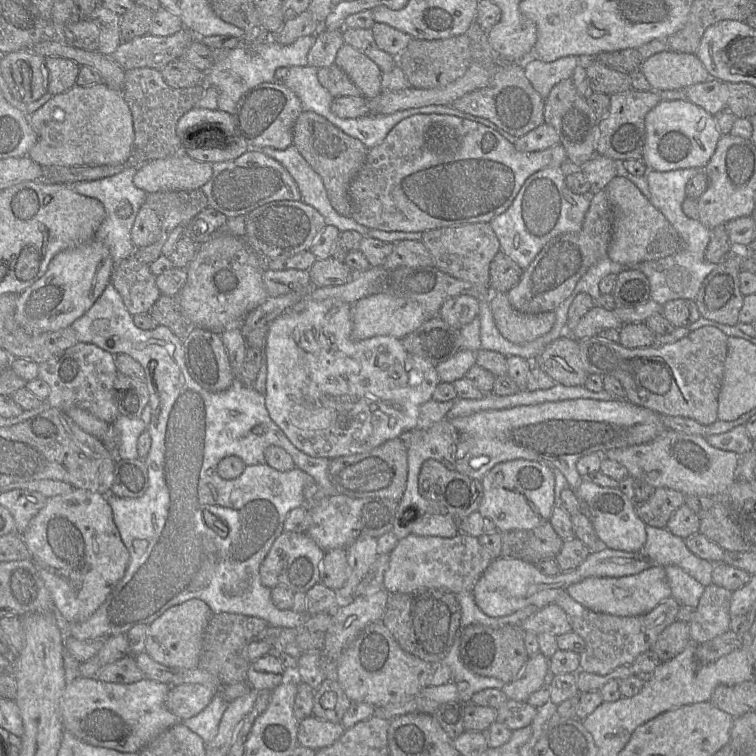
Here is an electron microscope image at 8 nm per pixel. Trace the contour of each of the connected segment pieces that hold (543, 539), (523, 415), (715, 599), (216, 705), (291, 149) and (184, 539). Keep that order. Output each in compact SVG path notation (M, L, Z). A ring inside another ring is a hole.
M546 522L532 530L513 530L502 533L502 558L514 558L530 564L556 558L564 540Z
M570 399L444 418L429 427L420 441L407 449L406 488L398 502L392 532L398 540L409 536L413 525L427 511L428 501L419 493L418 480L426 460L437 460L447 469L477 480L482 480L495 465L506 461L535 461L552 470L560 470L576 494L583 479L576 467L581 457L594 452L604 456L610 449L647 443L665 430L661 415L626 399Z
M710 584L705 587L689 622L691 642L700 644L730 630L732 592Z
M217 693L200 713L180 722L199 735L207 745L216 736L227 705L228 703L224 697Z
M291 145L285 150L271 147L251 148L260 151L281 163L295 180L301 201L315 208L325 220L326 225L335 226L340 232L354 230L368 237L369 228L357 223L351 217L340 215L331 205L322 178L307 163L298 149Z
M110 283L91 308L70 327L78 342L94 344L113 355L127 354L142 366L151 407L151 418L146 426L151 446L143 458L148 474L146 492L139 498L104 494L130 555L124 576L90 618L69 623L69 634L79 640L126 634L136 625L150 625L170 607L190 599L204 601L213 614L228 612L258 617L275 627L296 628L302 624L309 614L278 609L272 601L271 588L261 582L260 566L274 541L284 532L288 513L306 505L303 489L307 484L316 483L325 496L340 493L328 477L330 459L311 457L297 449L270 418L265 405L267 365L264 350L261 349L261 367L255 389L234 379L227 390L214 393L202 388L188 373L183 341L162 325L151 330L137 328L121 296ZM257 425L264 426L264 433L253 432ZM271 445L286 450L296 468L278 471L265 463L264 451ZM232 455L240 457L246 467L239 477L226 480L218 475L217 465L224 457Z

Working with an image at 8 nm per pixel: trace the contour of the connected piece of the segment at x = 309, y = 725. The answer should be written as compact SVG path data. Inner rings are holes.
M311 715L299 722L298 745L317 751L336 742L345 730L341 723L321 720Z

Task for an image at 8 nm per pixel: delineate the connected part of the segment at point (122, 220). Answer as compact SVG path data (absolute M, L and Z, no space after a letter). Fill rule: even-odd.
M131 166L112 176L93 181L75 182L70 185L78 194L97 199L103 204L106 212L105 218L95 233L95 239L103 242L108 247L114 265L130 257L135 251L131 239L131 229L135 217L148 194L134 185L133 177L136 170L136 167Z

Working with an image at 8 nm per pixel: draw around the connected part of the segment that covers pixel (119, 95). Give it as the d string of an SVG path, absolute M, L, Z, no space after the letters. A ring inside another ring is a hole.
M99 82L90 86L74 85L67 91L53 95L43 106L29 115L29 124L37 135L27 156L42 167L102 166L127 161L134 140L133 121L123 92Z

